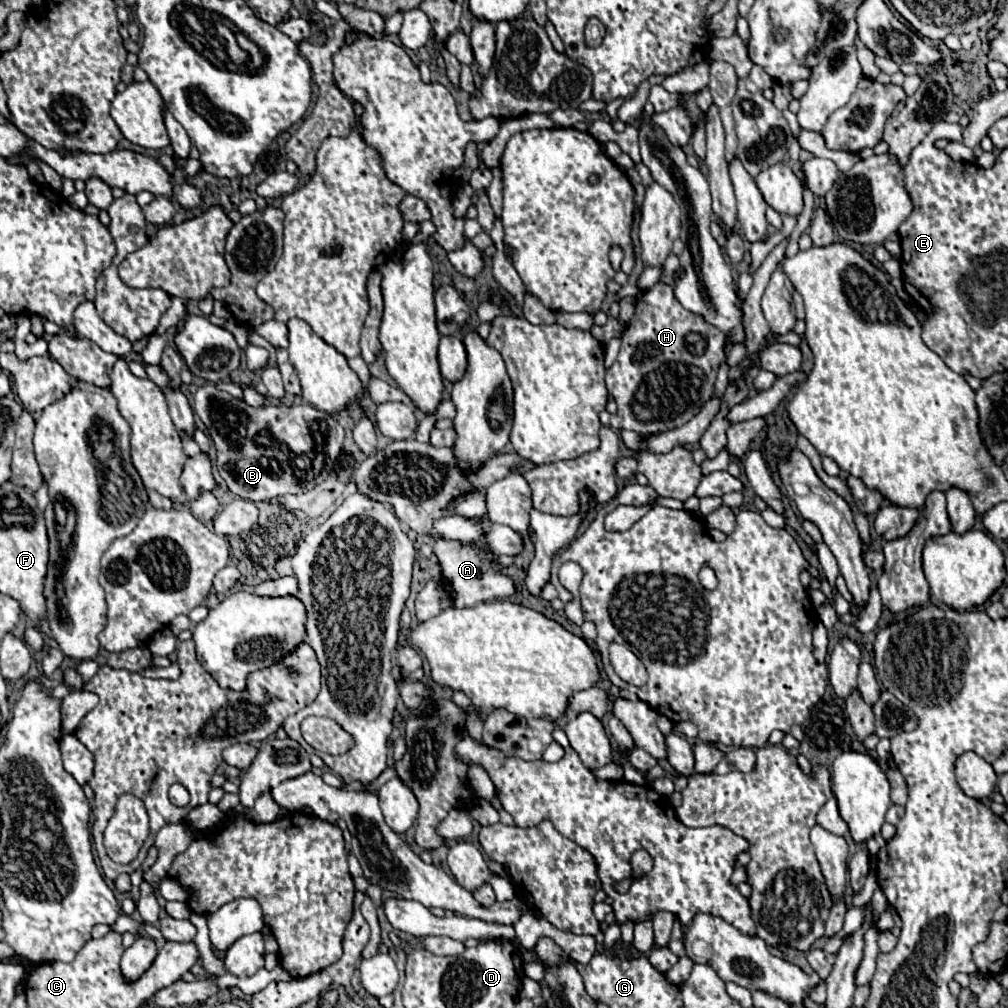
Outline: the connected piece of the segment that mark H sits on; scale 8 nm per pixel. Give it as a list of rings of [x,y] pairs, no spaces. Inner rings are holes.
[[[654,285],[636,301],[636,313],[622,333],[620,355],[606,371],[606,387],[616,401],[610,427],[616,431],[632,429],[644,435],[682,427],[712,397],[722,359],[722,331],[714,331],[700,315],[686,311],[674,299],[672,285]]]

